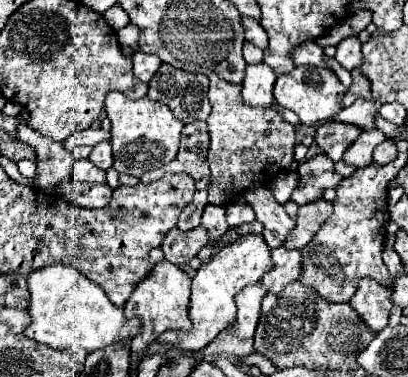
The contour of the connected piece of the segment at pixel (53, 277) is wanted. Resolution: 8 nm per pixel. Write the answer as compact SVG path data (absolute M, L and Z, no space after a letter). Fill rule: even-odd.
M45 266L31 272L27 284L31 292L31 324L25 330L25 336L35 342L55 350L77 352L79 348L85 348L87 352L93 352L113 344L127 344L141 334L141 318L127 320L123 308L111 304L107 294L73 266Z

